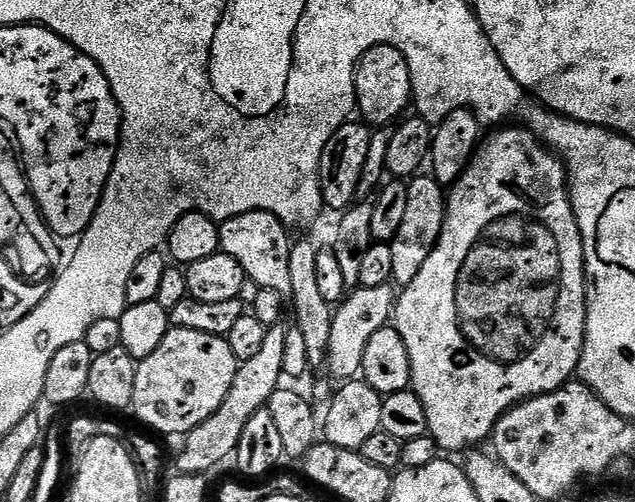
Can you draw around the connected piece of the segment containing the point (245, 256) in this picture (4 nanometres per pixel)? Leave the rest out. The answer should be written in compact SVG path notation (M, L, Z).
M249 212L236 218L228 218L218 225L218 243L221 251L226 252L244 270L246 278L259 284L260 288L276 290L283 298L293 297L292 274L288 270L290 249L292 247L291 233L285 224L267 212Z

